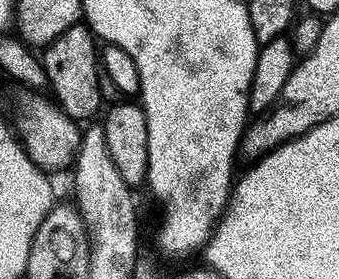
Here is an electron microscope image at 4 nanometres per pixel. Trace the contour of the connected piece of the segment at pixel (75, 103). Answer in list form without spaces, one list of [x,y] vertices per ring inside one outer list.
[[[80,21],[74,23],[69,29],[65,29],[61,37],[54,39],[41,51],[47,87],[49,91],[52,91],[50,94],[60,110],[76,121],[91,119],[95,114],[98,116],[104,106],[101,89],[97,89],[97,73],[101,69],[101,51],[98,46],[95,48],[95,43],[97,44],[96,35],[86,22]]]

